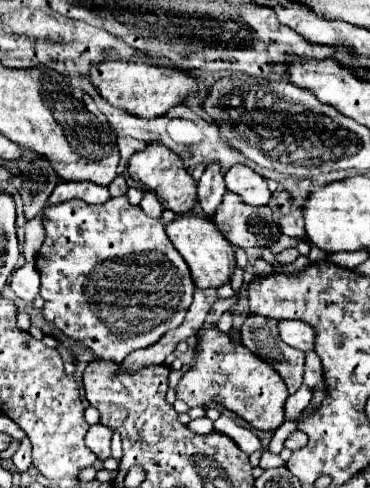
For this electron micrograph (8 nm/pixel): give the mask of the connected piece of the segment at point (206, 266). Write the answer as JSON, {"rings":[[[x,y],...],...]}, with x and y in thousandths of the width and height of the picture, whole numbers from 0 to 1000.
{"rings":[[[497,441],[470,449],[465,457],[449,461],[449,477],[481,518],[497,527],[519,555],[519,576],[535,592],[589,592],[611,584],[638,551],[638,531],[632,531],[632,506],[600,486],[600,477],[578,465],[578,457],[557,445],[524,445],[524,441]]]}

